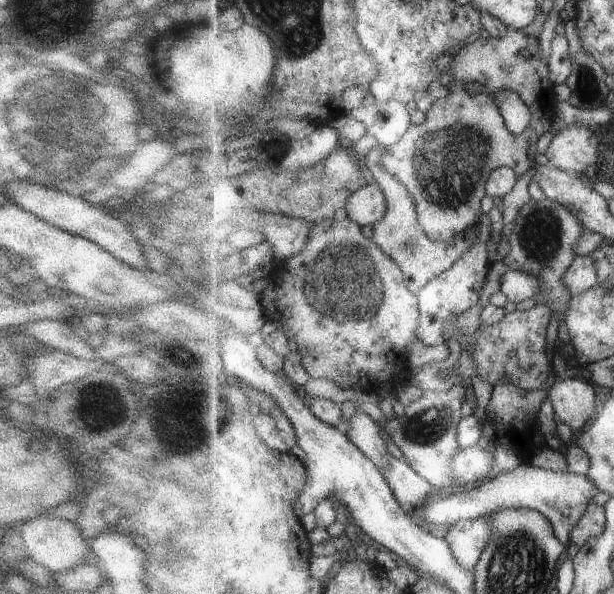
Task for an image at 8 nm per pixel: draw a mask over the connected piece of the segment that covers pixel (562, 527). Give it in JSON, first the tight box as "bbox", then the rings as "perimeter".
{"bbox":[417,462,598,545],"perimeter":[[[522,462],[504,474],[498,474],[485,482],[466,489],[438,492],[417,509],[423,517],[422,528],[434,525],[453,525],[465,520],[480,518],[500,508],[530,508],[538,510],[551,519],[551,525],[564,545],[569,543],[571,531],[583,516],[585,509],[598,492],[594,482],[587,476],[566,471],[538,468],[532,462]]]}

